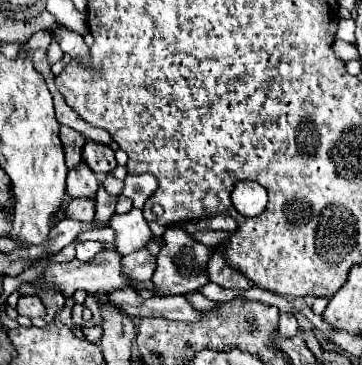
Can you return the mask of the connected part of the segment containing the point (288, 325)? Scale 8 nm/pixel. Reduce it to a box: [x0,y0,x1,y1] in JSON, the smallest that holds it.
[279,313,299,337]

